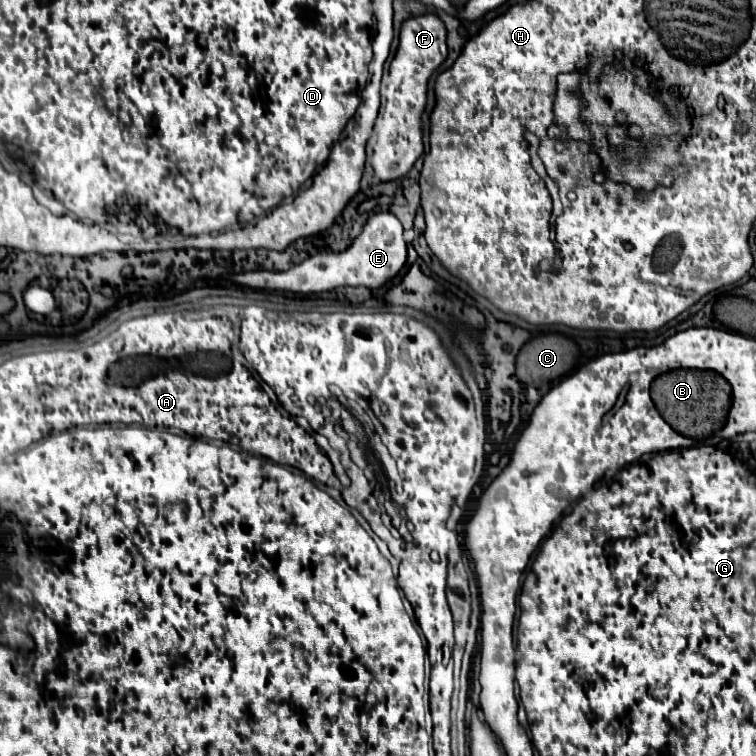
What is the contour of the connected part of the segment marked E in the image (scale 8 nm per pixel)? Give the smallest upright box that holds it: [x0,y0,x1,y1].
[230,213,406,293]

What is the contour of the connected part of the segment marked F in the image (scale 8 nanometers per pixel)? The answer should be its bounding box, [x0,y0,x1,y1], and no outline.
[372,13,446,179]

